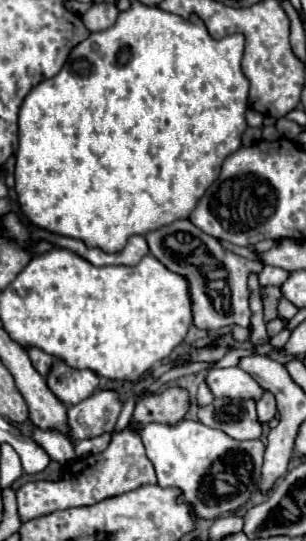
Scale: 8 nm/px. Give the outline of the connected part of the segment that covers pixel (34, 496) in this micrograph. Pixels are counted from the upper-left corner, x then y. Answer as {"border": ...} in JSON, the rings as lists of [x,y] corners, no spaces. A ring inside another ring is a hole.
{"border":[[[123,429],[121,433],[113,435],[111,445],[103,453],[75,461],[65,469],[59,481],[31,481],[17,489],[17,513],[21,523],[25,523],[49,515],[51,511],[95,505],[103,499],[123,495],[151,483],[157,483],[157,477],[153,463],[147,459],[145,449],[141,447],[141,439],[131,429]]]}

